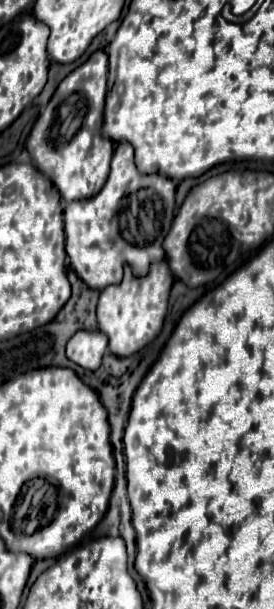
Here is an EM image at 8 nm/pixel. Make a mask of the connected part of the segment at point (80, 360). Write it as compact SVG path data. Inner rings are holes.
M79 330L67 344L67 358L85 370L95 370L107 350L107 336L103 332Z

